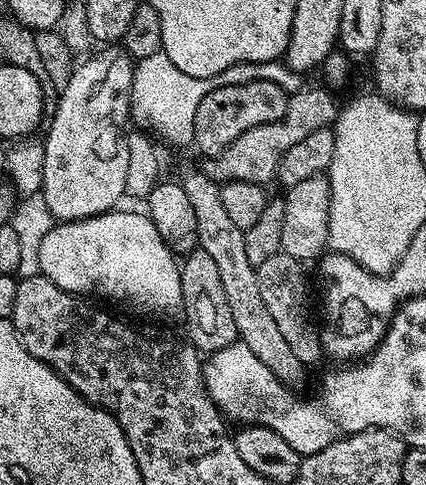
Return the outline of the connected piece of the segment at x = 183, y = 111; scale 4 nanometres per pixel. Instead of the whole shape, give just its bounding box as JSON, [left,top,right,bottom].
[131,50,208,148]

